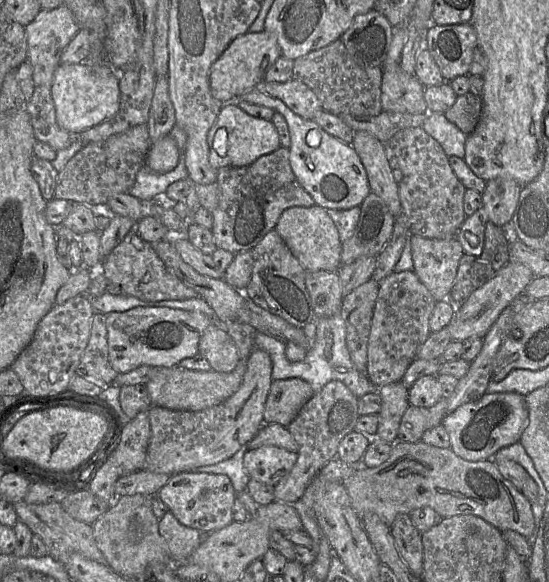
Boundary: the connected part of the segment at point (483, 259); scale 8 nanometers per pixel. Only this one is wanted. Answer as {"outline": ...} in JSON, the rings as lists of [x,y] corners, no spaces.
{"outline":[[[488,221],[484,247],[479,256],[464,253],[454,280],[449,300],[461,305],[472,292],[493,278],[510,261],[509,243],[502,227]]]}

